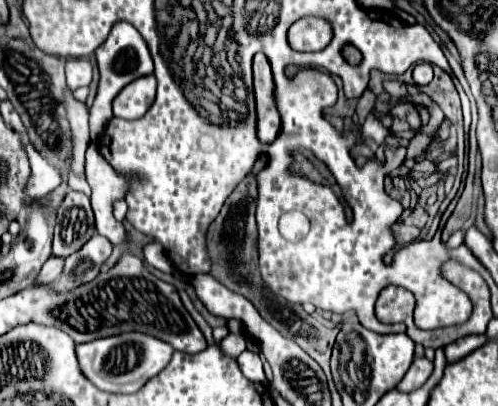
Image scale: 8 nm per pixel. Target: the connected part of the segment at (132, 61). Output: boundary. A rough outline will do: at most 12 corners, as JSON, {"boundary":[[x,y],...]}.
{"boundary":[[127,21],[97,47],[99,89],[89,109],[93,143],[99,103],[153,73],[147,43]]}

